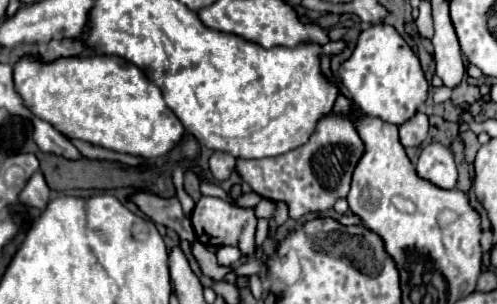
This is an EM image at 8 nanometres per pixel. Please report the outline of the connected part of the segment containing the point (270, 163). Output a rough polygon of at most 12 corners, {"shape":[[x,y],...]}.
{"shape":[[321,117],[309,141],[239,159],[251,189],[289,217],[347,197],[363,143],[345,117]]}

